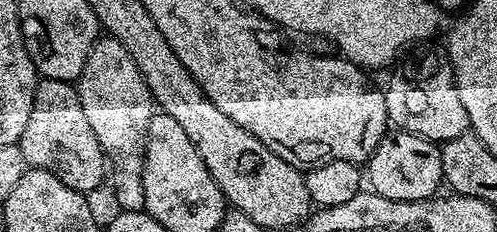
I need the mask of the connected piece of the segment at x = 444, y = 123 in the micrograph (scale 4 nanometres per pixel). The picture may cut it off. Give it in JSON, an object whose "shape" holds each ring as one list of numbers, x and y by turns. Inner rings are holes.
{"shape":[[445,52,414,53,384,85,386,115,395,130,411,133,435,143,445,143,464,135,470,129,468,111,456,91,454,68]]}

